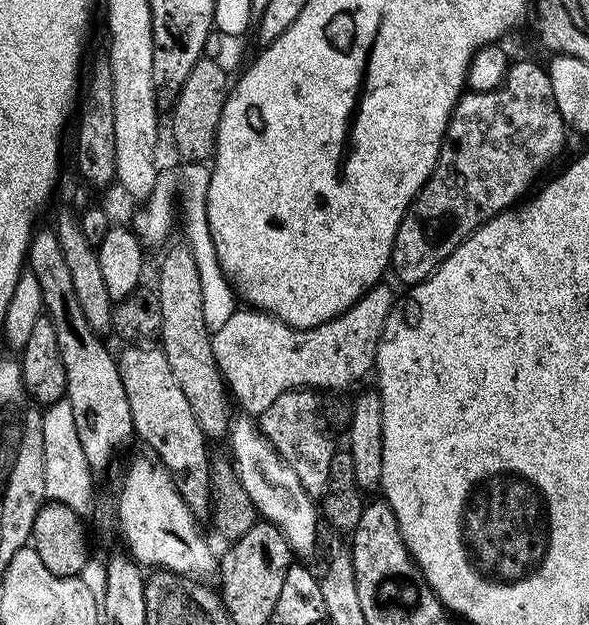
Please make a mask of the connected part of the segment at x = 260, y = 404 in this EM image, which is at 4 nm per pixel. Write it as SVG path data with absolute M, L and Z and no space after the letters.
M387 281L378 282L347 311L332 320L309 329L295 329L268 313L254 309L237 309L219 330L212 332L210 345L212 357L221 372L232 398L243 407L242 412L259 417L271 407L279 395L291 389L312 387L320 389L341 389L359 380L368 370L374 368L378 341L386 323L386 317L393 307L395 292Z

